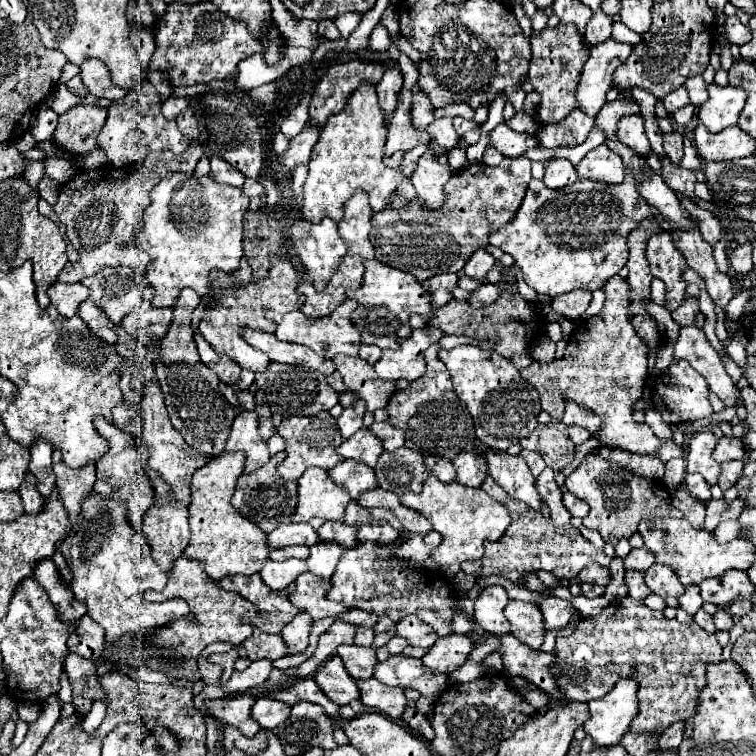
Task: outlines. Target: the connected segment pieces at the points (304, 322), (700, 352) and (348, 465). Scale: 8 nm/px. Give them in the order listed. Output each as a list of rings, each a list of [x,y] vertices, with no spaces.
[[[347,298],[341,306],[335,308],[335,312],[331,316],[319,318],[319,320],[311,320],[311,318],[303,316],[299,310],[289,312],[289,314],[277,314],[277,312],[267,310],[265,316],[277,324],[277,332],[275,332],[277,340],[291,342],[291,344],[303,344],[303,346],[311,348],[313,352],[317,352],[321,358],[335,358],[337,354],[347,354],[347,356],[359,354],[361,334],[351,322],[353,310],[357,310],[357,302],[353,302],[353,298]]]
[[[681,328],[679,340],[675,342],[673,358],[689,360],[689,364],[707,380],[709,390],[715,392],[725,406],[743,404],[741,392],[737,390],[735,382],[727,376],[717,352],[711,348],[701,328],[699,332],[695,328]]]
[[[353,460],[339,462],[333,470],[329,470],[329,476],[335,482],[343,484],[353,500],[357,500],[359,494],[363,494],[365,490],[379,488],[379,482],[377,482],[373,468],[369,468],[361,462],[353,462]]]

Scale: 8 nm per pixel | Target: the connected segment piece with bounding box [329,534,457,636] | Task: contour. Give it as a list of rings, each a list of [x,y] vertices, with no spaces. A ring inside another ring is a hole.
[[[405,534],[387,546],[375,544],[375,542],[363,542],[355,548],[345,550],[331,578],[333,588],[329,590],[329,598],[333,598],[335,602],[343,602],[349,608],[359,606],[377,616],[385,614],[393,622],[399,622],[401,618],[413,614],[413,616],[419,616],[425,624],[433,626],[433,630],[439,636],[449,636],[453,632],[451,622],[457,612],[457,604],[455,604],[457,588],[455,584],[451,584],[451,580],[445,574],[437,570],[419,570],[419,568],[409,568],[399,564],[399,558],[395,556],[393,550],[403,540],[405,540]],[[379,558],[391,560],[393,564],[381,570],[381,566],[377,566]]]

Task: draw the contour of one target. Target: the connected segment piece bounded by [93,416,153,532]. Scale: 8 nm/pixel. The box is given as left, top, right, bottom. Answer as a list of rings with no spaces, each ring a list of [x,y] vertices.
[[[101,416],[95,420],[95,428],[111,444],[111,448],[97,462],[97,482],[95,482],[93,490],[105,498],[117,498],[117,500],[125,502],[127,520],[131,522],[131,526],[137,532],[141,532],[141,518],[145,518],[145,510],[149,510],[149,506],[153,506],[153,486],[151,486],[149,478],[145,476],[145,470],[137,456],[135,438],[123,430],[117,430],[109,422],[105,422],[105,418],[101,418]]]

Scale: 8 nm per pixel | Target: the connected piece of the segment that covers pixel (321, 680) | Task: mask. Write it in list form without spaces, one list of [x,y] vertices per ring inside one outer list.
[[[335,654],[333,658],[329,658],[315,674],[317,684],[321,686],[321,690],[339,706],[349,704],[351,700],[359,698],[359,690],[355,680],[347,674],[343,660]]]

